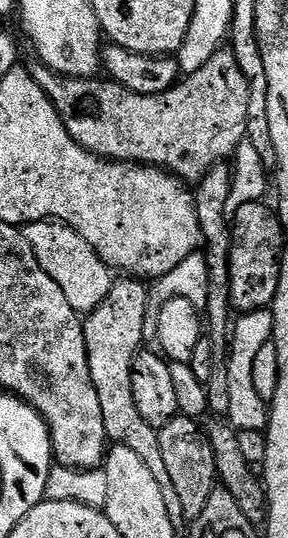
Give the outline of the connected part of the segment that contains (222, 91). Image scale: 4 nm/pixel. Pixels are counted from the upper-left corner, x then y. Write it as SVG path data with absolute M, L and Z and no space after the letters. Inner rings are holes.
M233 49L218 50L212 60L208 60L195 74L183 77L163 94L137 94L109 80L98 82L97 77L67 78L65 74L58 74L47 66L38 64L35 67L32 73L36 84L44 88L56 112L60 112L60 120L64 120L64 128L68 128L72 140L76 140L76 144L88 152L99 154L111 162L157 166L160 170L175 174L187 184L197 184L214 165L229 159L240 143L246 141L250 89Z

